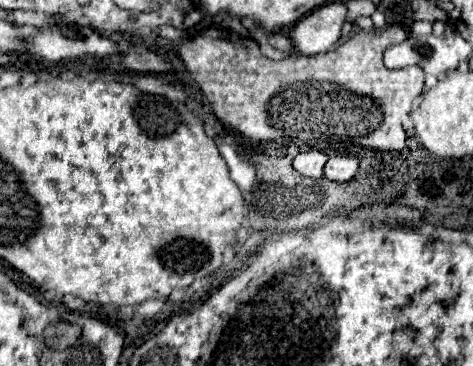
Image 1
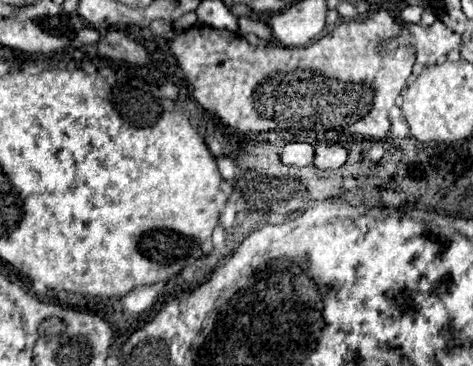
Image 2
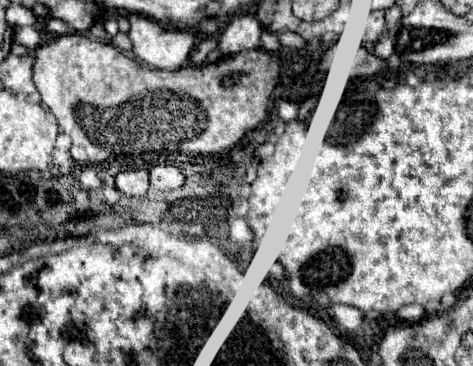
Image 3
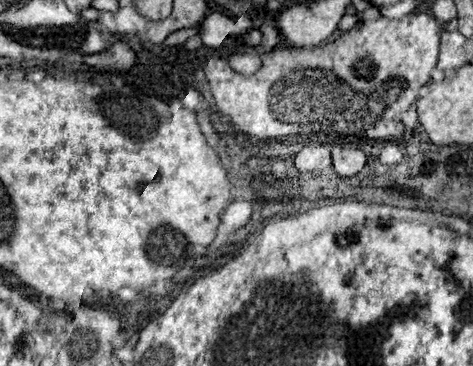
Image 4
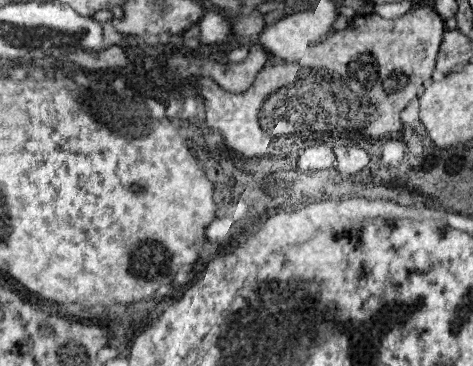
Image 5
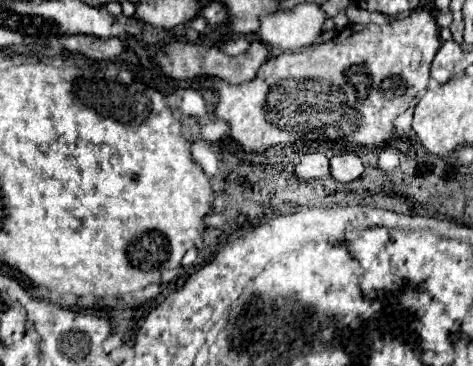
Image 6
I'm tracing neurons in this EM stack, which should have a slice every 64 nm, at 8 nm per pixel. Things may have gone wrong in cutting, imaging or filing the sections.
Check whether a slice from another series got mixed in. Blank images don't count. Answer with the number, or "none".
none

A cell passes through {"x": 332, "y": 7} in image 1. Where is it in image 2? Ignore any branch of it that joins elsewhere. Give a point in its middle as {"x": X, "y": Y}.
{"x": 297, "y": 27}

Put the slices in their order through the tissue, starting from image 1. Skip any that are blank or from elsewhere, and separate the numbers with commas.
1, 2, 3, 4, 5, 6

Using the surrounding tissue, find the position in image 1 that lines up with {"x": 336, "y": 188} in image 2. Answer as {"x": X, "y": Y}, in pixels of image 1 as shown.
{"x": 348, "y": 199}

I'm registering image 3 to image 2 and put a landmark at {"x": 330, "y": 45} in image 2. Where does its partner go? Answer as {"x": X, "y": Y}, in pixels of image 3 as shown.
{"x": 125, "y": 70}

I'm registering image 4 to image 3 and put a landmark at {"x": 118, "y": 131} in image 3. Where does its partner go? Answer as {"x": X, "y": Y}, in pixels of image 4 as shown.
{"x": 355, "y": 111}

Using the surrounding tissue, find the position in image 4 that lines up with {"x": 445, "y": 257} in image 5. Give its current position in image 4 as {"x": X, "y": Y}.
{"x": 444, "y": 259}

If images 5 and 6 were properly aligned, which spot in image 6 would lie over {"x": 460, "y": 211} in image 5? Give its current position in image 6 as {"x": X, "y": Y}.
{"x": 455, "y": 220}

